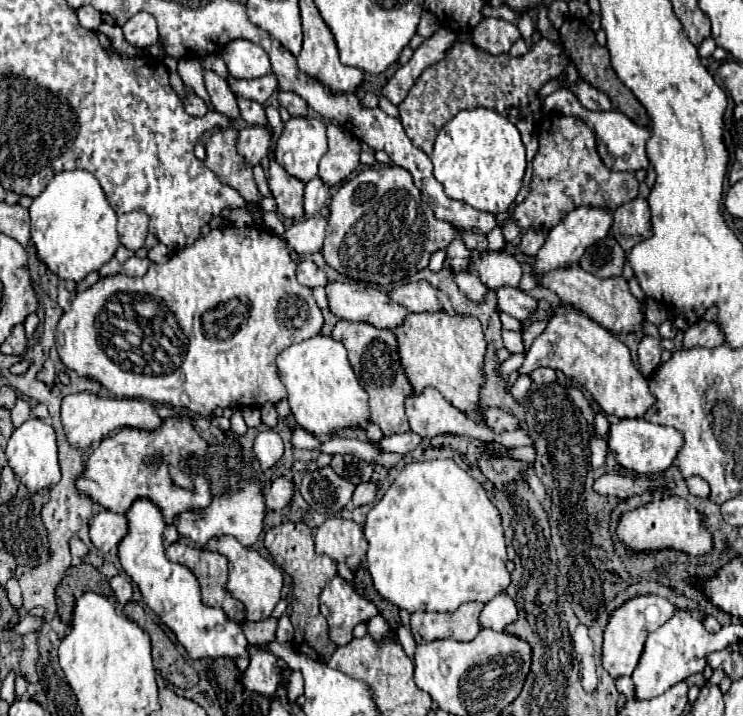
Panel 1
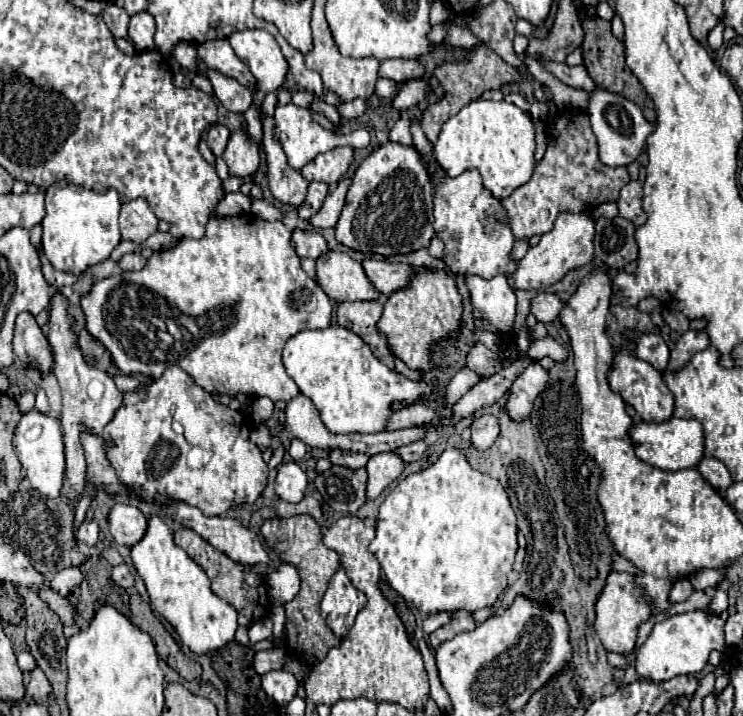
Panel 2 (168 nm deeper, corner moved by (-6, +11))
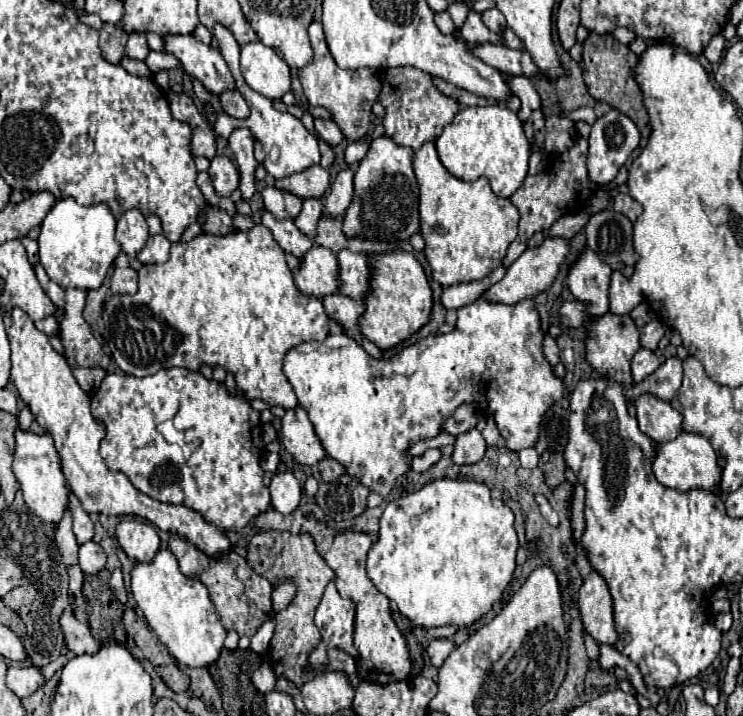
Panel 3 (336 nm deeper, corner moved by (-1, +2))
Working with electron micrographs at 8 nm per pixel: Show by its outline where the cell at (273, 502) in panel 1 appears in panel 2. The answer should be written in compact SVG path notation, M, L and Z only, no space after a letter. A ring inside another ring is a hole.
M283 462L277 468L275 492L285 502L301 502L307 490L307 476L295 462Z

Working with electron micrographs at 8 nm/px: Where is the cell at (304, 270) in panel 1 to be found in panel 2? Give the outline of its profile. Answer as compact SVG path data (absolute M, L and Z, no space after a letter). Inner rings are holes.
M293 230L291 232L291 244L299 256L307 256L313 260L317 260L323 252L327 252L327 242L317 230L309 230L309 232Z

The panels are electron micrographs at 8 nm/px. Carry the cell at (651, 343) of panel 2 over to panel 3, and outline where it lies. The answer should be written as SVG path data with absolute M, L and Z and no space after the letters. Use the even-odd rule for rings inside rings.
M640 349L632 359L632 379L634 383L642 383L650 373L660 367L660 359L650 349Z

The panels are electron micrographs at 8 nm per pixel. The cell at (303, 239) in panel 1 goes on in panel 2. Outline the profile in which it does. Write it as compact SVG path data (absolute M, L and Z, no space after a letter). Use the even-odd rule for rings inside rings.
M343 178L343 180L339 180L337 188L331 194L327 194L327 200L325 200L323 208L311 218L311 224L315 228L333 228L337 224L349 186L351 186L351 178Z

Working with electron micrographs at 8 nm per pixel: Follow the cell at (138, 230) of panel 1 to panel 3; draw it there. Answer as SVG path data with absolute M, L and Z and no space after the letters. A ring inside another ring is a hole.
M128 209L122 213L116 225L116 239L128 257L136 257L136 253L146 245L148 225L138 209Z

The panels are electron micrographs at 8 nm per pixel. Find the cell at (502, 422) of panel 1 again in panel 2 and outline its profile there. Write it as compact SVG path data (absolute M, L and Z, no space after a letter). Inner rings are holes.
M483 414L471 424L471 446L479 452L487 450L499 436L499 424L493 414Z

